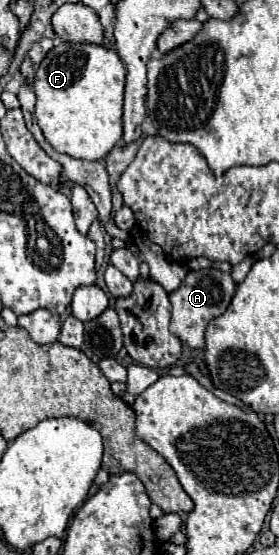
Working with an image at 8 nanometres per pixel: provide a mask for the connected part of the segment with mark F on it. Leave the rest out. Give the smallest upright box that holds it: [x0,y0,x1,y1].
[33,41,127,161]

